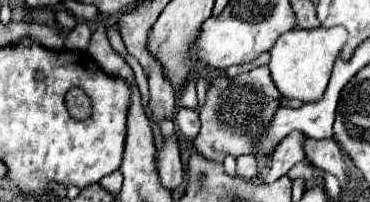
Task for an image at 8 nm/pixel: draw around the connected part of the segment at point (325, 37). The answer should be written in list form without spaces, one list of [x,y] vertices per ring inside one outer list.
[[[316,27],[316,29],[290,29],[288,33],[280,35],[280,39],[276,41],[276,45],[270,51],[270,73],[272,79],[278,87],[278,91],[286,97],[286,99],[300,99],[304,103],[314,103],[322,97],[330,73],[332,73],[332,65],[342,49],[342,45],[346,43],[346,29],[342,27]]]

